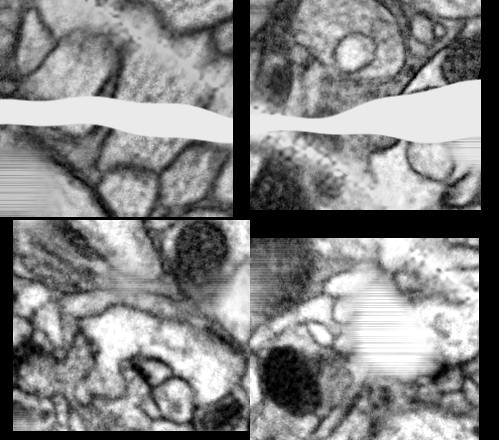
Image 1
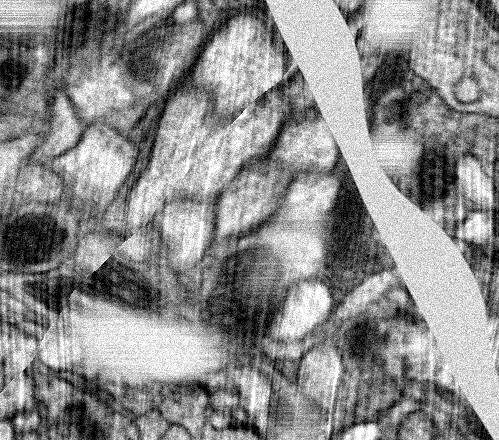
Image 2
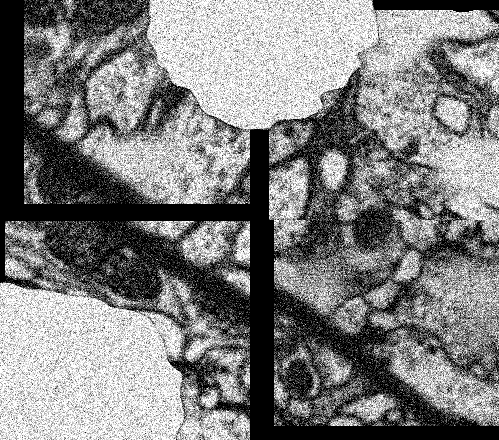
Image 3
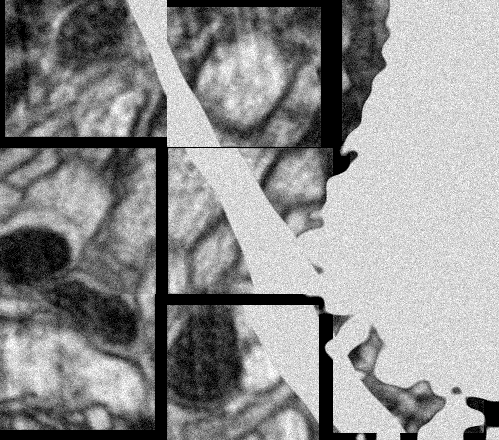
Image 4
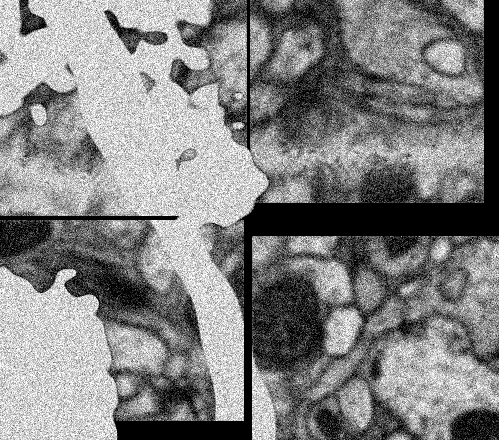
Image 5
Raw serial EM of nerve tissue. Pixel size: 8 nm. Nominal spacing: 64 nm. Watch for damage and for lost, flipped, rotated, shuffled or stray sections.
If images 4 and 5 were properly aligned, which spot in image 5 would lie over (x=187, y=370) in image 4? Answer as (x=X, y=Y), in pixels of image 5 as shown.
(x=265, y=332)

